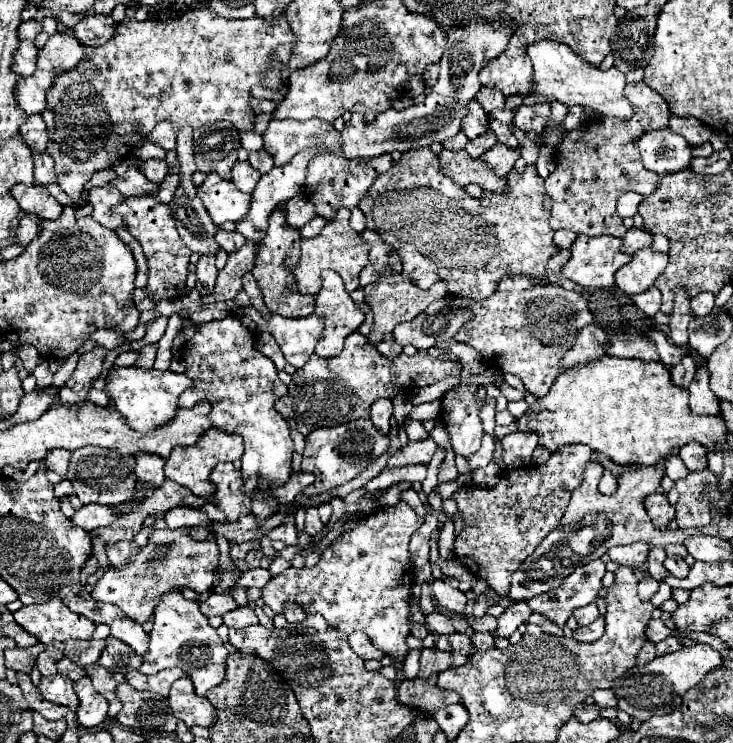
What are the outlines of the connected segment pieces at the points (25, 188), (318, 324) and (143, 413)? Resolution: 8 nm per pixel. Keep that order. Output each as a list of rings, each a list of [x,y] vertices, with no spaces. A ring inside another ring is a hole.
[[[14,185],[12,197],[18,201],[24,213],[36,213],[42,219],[56,219],[62,215],[62,205],[42,185]]]
[[[254,307],[240,309],[238,311],[242,317],[242,323],[248,329],[256,331],[270,331],[280,345],[286,361],[294,367],[302,367],[310,355],[314,353],[314,347],[322,335],[322,325],[324,319],[316,313],[302,317],[302,319],[286,319],[286,317],[270,317],[264,321],[260,313]]]
[[[114,367],[106,377],[106,393],[114,401],[114,407],[122,413],[126,423],[136,431],[152,431],[170,421],[178,409],[178,395],[188,389],[192,381],[186,375],[158,369],[140,367]]]

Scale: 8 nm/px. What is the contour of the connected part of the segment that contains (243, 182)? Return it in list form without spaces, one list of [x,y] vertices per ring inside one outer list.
[[[238,161],[238,163],[232,167],[232,183],[234,183],[240,191],[244,191],[244,193],[252,193],[254,187],[256,187],[256,183],[258,183],[258,179],[260,179],[260,173],[258,173],[256,169],[252,169],[246,161],[244,161],[244,163]]]

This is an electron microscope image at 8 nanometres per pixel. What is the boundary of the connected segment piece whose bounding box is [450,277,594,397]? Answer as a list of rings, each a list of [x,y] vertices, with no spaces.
[[[502,277],[492,297],[484,301],[450,297],[450,305],[452,309],[466,309],[472,315],[472,319],[460,327],[454,339],[474,347],[490,367],[518,375],[524,381],[526,391],[530,391],[534,397],[544,397],[544,393],[550,391],[560,373],[560,359],[572,347],[576,331],[594,321],[586,301],[576,291],[566,291],[558,285],[532,285],[528,277]]]

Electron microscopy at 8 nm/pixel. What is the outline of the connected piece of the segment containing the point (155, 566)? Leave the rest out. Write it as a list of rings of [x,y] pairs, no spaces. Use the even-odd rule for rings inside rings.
[[[186,527],[180,529],[160,529],[150,535],[150,541],[142,551],[132,559],[130,567],[124,571],[110,569],[104,573],[96,587],[92,589],[92,599],[112,603],[120,607],[130,619],[136,623],[150,621],[154,617],[154,609],[160,603],[160,597],[176,587],[190,587],[198,589],[196,585],[202,581],[202,589],[198,593],[204,593],[212,589],[214,573],[218,569],[218,545],[214,537],[208,537],[204,541],[194,541],[188,535]]]

